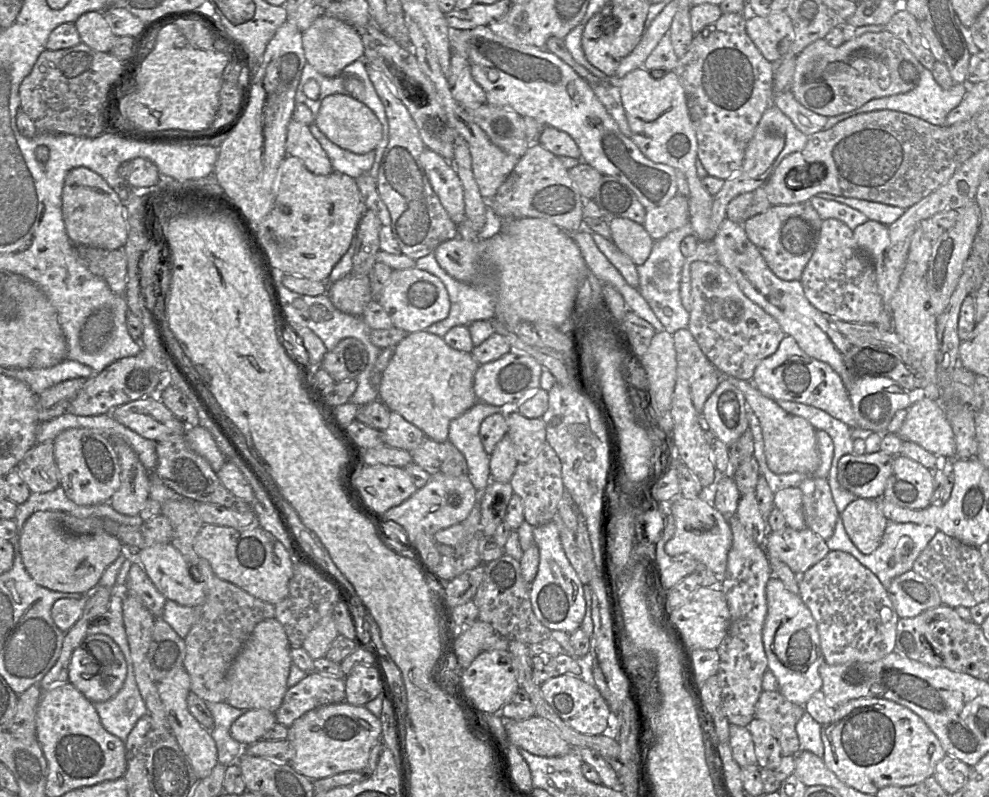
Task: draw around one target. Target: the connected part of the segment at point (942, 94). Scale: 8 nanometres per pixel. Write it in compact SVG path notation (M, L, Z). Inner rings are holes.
M926 68L921 73L920 82L913 90L892 96L875 98L863 106L853 110L852 116L876 110L894 110L916 116L926 122L937 126L947 126L946 117L948 113L957 107L967 92L968 85L953 84L950 89L943 89L934 79L931 71Z

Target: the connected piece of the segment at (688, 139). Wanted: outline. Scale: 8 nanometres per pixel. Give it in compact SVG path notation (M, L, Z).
M640 67L617 81L617 86L631 130L631 140L648 159L684 173L689 185L688 223L699 241L712 240L710 218L713 196L703 188L696 172L696 133L690 119L684 89L675 71L657 73Z

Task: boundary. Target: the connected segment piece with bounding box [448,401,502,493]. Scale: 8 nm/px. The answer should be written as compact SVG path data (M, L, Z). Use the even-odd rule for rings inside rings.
M478 401L449 424L448 441L464 455L468 477L479 493L491 481L490 455L485 452L479 436L480 425L488 416L501 412L502 407Z

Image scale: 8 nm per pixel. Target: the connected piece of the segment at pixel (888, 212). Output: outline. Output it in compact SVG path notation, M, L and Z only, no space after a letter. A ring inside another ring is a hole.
M818 193L815 197L845 204L862 212L868 217L868 219L880 222L886 226L895 222L905 212L905 209L896 206L890 206L883 203L866 201L857 198L836 196L828 193Z

